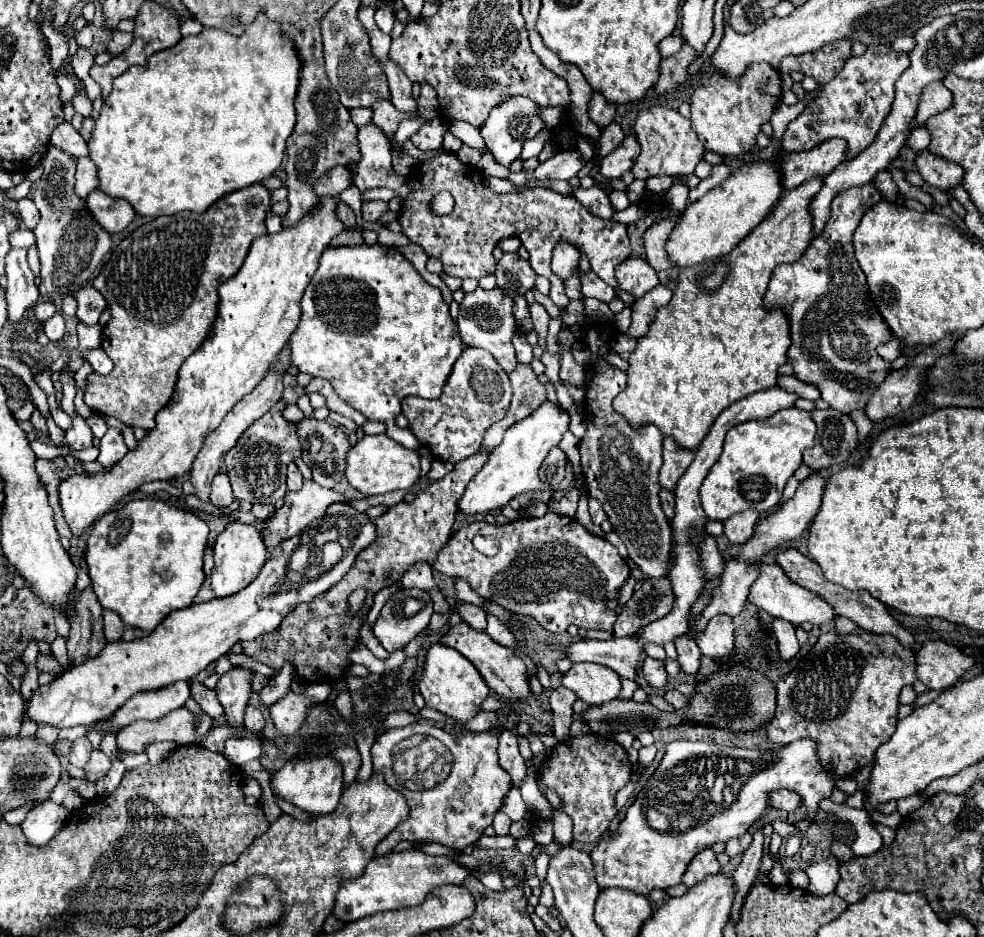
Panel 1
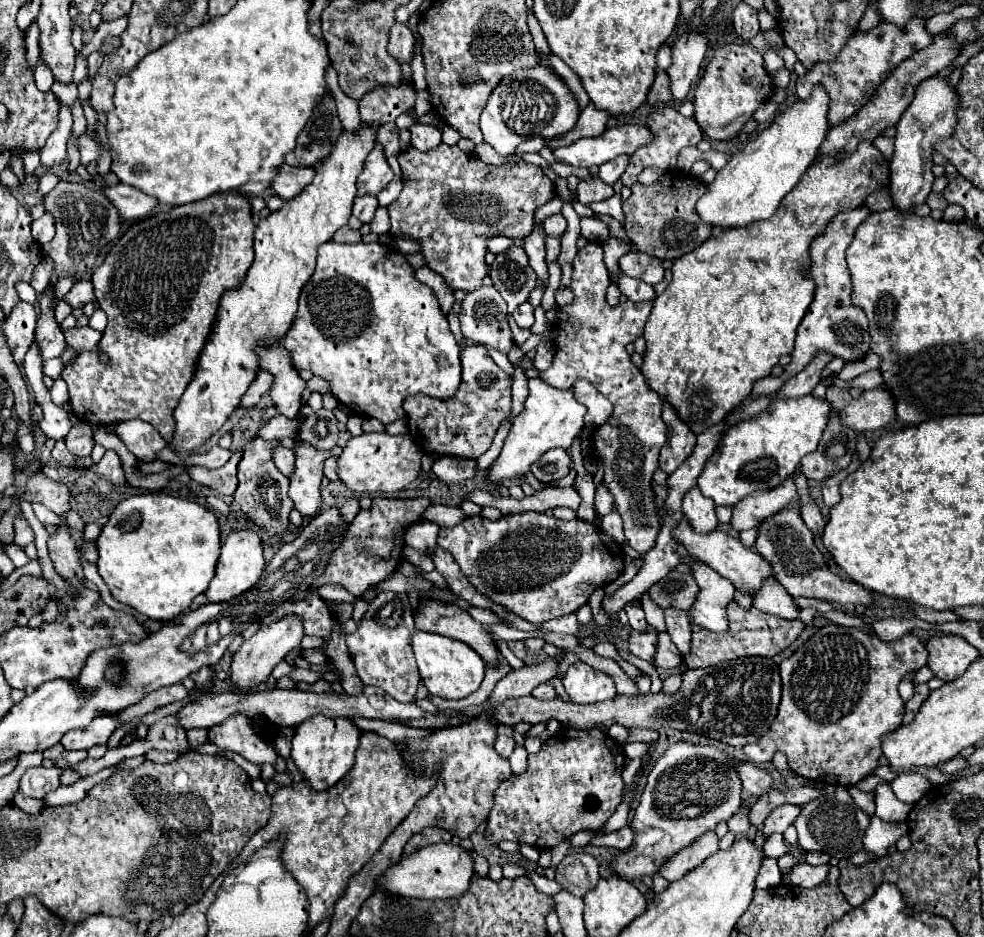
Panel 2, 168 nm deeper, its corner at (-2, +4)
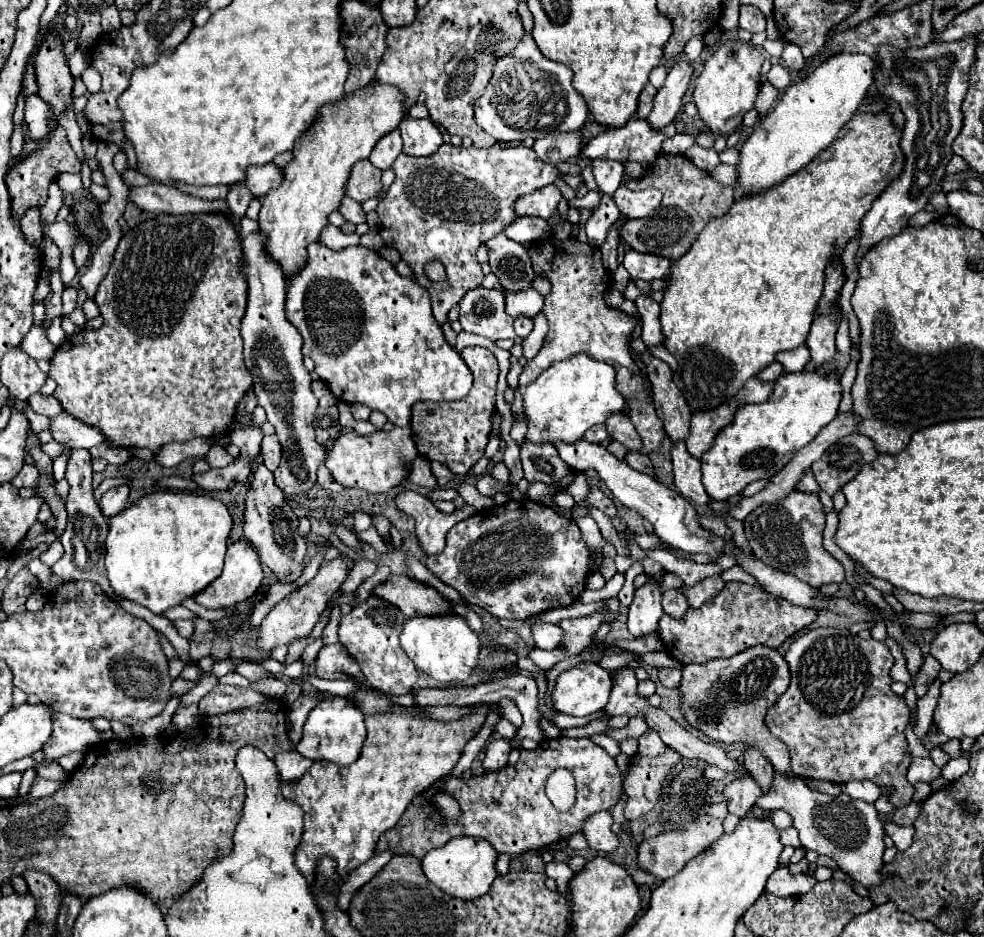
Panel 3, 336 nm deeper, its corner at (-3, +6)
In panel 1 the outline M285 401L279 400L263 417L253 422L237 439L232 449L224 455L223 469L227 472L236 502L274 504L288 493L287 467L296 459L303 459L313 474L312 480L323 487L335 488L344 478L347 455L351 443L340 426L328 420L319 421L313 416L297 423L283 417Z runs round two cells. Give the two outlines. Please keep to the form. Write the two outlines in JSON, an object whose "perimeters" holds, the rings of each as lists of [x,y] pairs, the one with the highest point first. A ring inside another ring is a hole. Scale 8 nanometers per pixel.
{"perimeters":[[[[279,400],[263,417],[253,422],[237,439],[232,449],[224,455],[223,469],[227,472],[236,502],[274,504],[288,493],[287,467],[302,454],[298,437],[298,424],[283,417],[285,401]]],[[[306,416],[298,423],[298,437],[302,444],[301,459],[311,470],[312,480],[323,487],[335,488],[337,483],[344,478],[347,455],[352,449],[348,435],[342,431],[340,426],[336,426],[328,420],[319,421],[313,416]]]]}

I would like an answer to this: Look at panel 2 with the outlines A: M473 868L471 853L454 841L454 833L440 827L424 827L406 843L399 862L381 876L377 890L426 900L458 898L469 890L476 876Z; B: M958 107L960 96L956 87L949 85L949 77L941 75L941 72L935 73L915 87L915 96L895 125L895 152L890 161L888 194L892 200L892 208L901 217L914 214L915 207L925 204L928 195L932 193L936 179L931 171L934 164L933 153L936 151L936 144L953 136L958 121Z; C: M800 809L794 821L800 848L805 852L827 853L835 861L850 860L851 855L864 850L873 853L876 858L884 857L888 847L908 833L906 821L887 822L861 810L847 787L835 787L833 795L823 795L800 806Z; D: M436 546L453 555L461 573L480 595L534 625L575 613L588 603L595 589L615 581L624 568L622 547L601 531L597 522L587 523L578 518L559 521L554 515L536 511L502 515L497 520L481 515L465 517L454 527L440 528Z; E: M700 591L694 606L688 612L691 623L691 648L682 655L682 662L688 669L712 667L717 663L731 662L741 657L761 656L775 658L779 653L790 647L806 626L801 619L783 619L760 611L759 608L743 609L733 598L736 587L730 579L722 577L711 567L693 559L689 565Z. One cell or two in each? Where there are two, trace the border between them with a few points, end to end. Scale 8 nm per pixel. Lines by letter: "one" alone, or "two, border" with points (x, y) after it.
A: two, border (453, 841), (435, 842), (411, 854), (402, 856)
B: one
C: two, border (872, 816), (863, 838), (865, 849)
D: one
E: two, border (733, 598), (725, 606), (727, 629), (723, 632), (691, 623)

